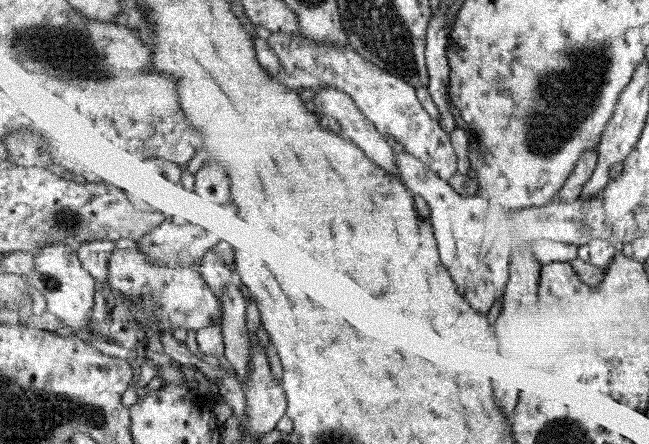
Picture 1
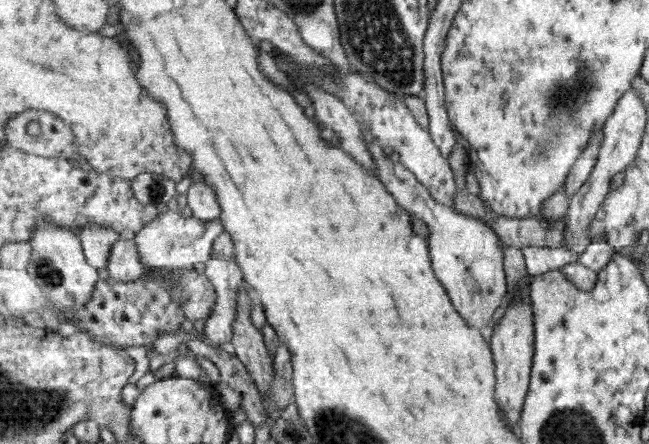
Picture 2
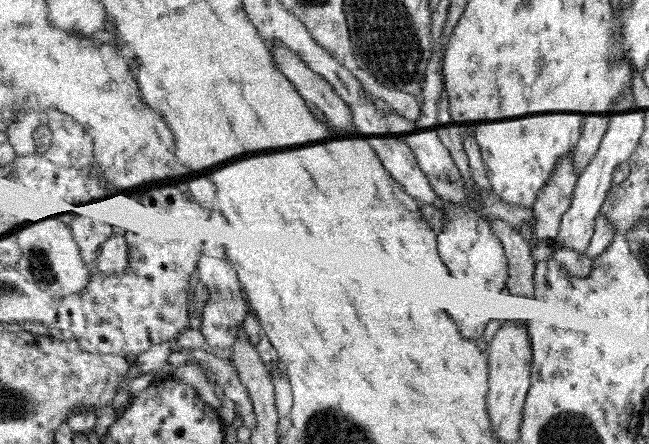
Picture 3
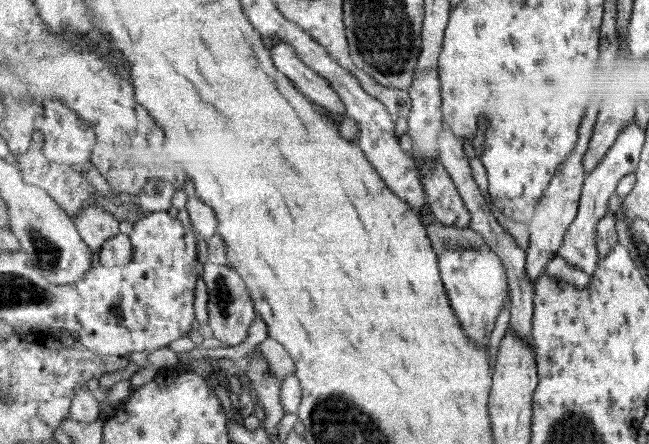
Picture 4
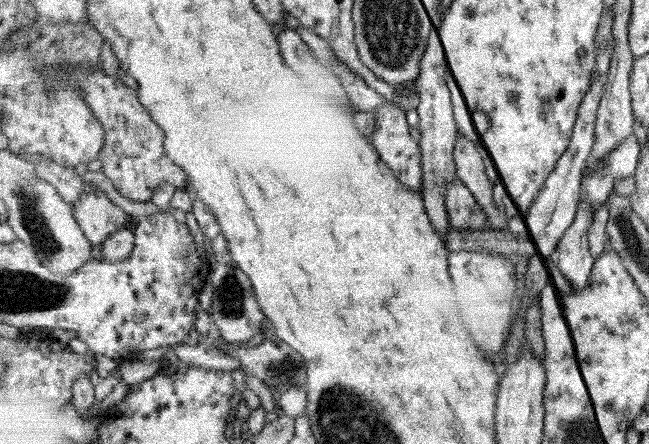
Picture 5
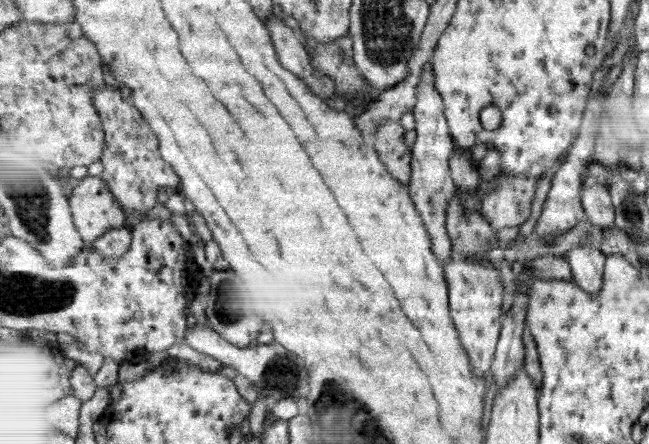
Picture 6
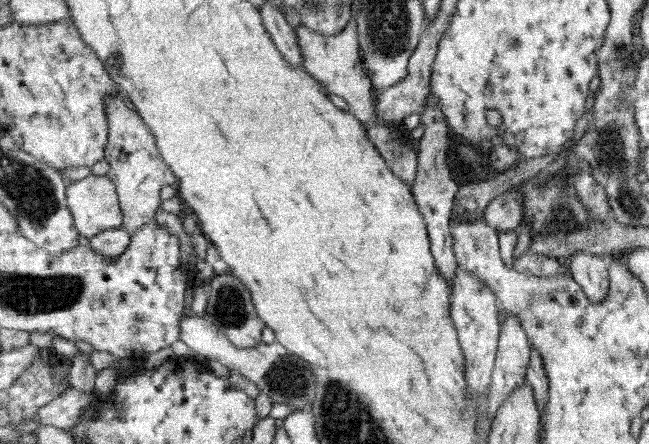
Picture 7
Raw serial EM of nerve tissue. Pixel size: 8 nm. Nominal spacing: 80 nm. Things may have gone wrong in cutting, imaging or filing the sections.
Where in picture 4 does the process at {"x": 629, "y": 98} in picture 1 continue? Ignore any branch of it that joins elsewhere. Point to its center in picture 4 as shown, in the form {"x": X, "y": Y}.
{"x": 581, "y": 249}

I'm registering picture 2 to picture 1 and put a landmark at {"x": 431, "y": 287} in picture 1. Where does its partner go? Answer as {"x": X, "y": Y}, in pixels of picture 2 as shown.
{"x": 423, "y": 301}

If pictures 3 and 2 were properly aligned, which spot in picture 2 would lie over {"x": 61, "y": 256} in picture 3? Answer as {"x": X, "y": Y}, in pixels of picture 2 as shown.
{"x": 67, "y": 253}

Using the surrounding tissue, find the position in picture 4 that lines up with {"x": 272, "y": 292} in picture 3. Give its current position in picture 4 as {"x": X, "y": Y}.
{"x": 277, "y": 291}

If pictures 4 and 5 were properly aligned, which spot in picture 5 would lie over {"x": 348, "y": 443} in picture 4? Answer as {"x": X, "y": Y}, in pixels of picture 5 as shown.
{"x": 354, "y": 440}

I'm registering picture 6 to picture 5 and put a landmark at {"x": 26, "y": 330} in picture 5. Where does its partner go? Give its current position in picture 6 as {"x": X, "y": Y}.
{"x": 24, "y": 331}

